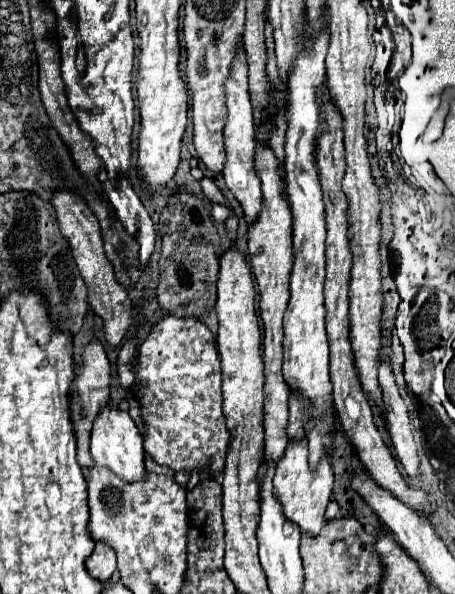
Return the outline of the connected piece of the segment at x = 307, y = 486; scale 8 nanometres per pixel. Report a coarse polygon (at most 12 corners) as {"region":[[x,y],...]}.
{"region":[[307,439],[291,441],[273,477],[283,515],[319,535],[333,467],[307,463]]}

